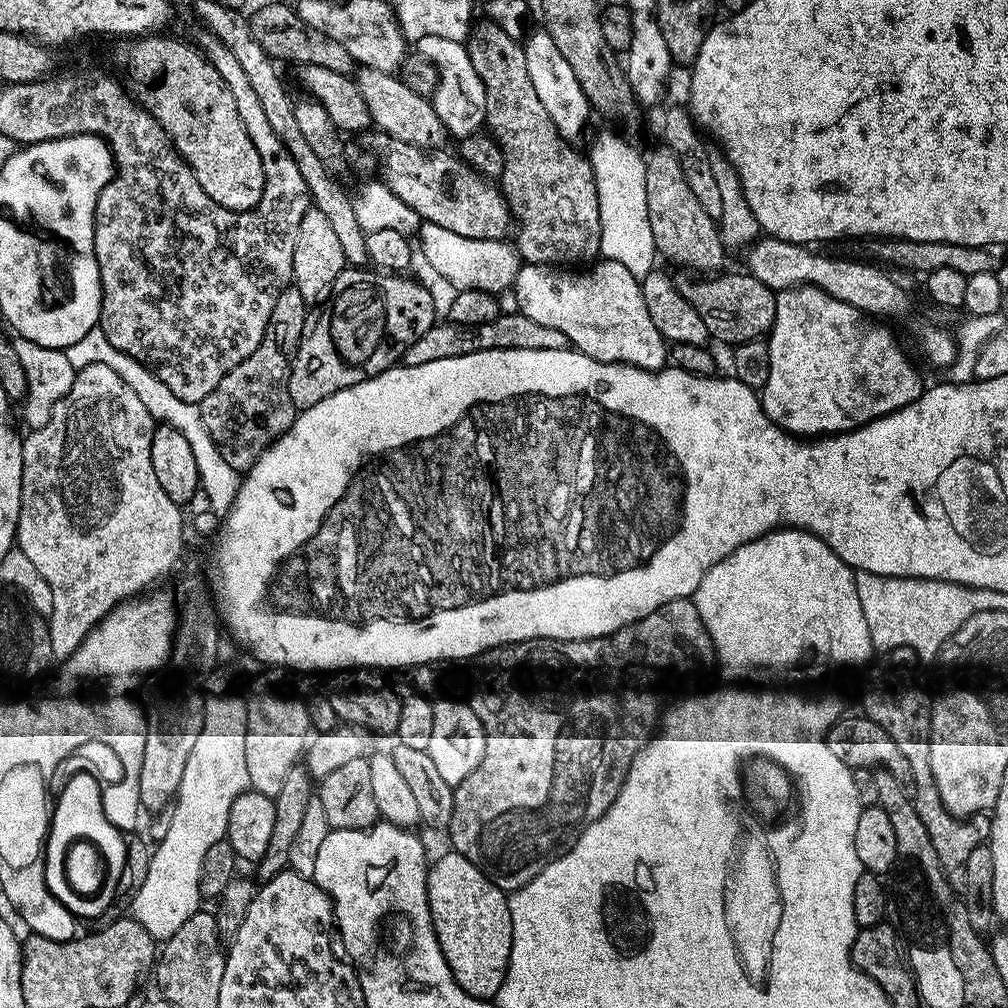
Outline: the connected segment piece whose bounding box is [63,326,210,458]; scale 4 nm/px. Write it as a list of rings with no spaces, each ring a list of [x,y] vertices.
[[[99,326],[92,328],[90,334],[78,338],[74,346],[63,351],[66,359],[70,361],[70,366],[74,366],[77,370],[95,364],[110,366],[110,370],[114,370],[114,374],[118,374],[118,378],[122,378],[122,382],[126,382],[126,386],[130,386],[130,390],[134,390],[138,398],[142,398],[142,406],[150,410],[153,421],[169,424],[171,428],[178,430],[178,434],[183,434],[186,442],[190,442],[190,450],[194,453],[194,458],[198,458],[198,448],[196,448],[198,442],[204,442],[204,440],[208,442],[210,439],[210,430],[206,430],[206,422],[202,422],[199,404],[182,402],[182,398],[178,398],[178,394],[174,394],[174,390],[166,386],[166,382],[162,382],[147,370],[142,371],[139,362],[130,358],[130,354],[122,354],[122,350],[110,346],[110,338],[106,338],[106,334]]]

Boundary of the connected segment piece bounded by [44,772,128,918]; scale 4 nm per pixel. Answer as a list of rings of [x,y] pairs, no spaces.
[[[76,772],[64,784],[64,789],[60,792],[60,797],[54,800],[54,807],[50,812],[50,827],[48,829],[48,839],[46,841],[46,851],[44,853],[44,879],[46,886],[50,890],[52,899],[62,902],[75,917],[81,917],[84,912],[84,905],[77,896],[72,895],[69,888],[65,885],[65,879],[60,875],[61,853],[64,844],[72,837],[90,836],[97,843],[109,848],[111,861],[113,863],[113,873],[120,876],[126,862],[126,843],[125,833],[109,822],[104,813],[104,798],[102,795],[102,784],[95,780],[88,772]]]

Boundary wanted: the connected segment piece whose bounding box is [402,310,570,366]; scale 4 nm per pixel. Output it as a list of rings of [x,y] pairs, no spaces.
[[[518,310],[505,311],[494,322],[482,326],[462,326],[451,322],[437,322],[432,325],[418,342],[414,342],[404,352],[403,366],[423,366],[426,362],[438,362],[442,358],[458,358],[466,354],[478,354],[486,350],[562,350],[569,347],[570,341],[562,330],[542,326],[534,318],[526,318]]]

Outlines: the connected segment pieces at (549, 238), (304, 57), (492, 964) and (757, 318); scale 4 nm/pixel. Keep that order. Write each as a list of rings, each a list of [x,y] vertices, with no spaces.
[[[491,22],[477,23],[473,27],[467,41],[466,47],[470,54],[470,62],[474,62],[474,70],[478,70],[478,78],[482,78],[482,82],[486,86],[486,121],[487,131],[492,139],[497,140],[500,144],[501,152],[504,155],[504,172],[498,179],[499,187],[503,191],[504,200],[508,203],[511,212],[511,219],[518,225],[520,229],[515,229],[516,240],[514,239],[514,247],[520,253],[521,261],[525,264],[546,264],[549,266],[588,266],[600,256],[600,215],[598,214],[598,190],[596,189],[596,179],[592,173],[592,162],[587,155],[579,156],[575,152],[573,145],[569,141],[563,140],[558,134],[558,130],[554,126],[554,122],[550,122],[550,114],[546,114],[546,109],[542,107],[542,102],[538,98],[537,92],[534,90],[534,82],[530,82],[530,74],[526,70],[526,54],[524,53],[521,41],[517,37],[510,37],[506,31],[500,29],[498,25]]]
[[[291,3],[264,4],[256,13],[251,13],[250,23],[258,46],[262,46],[262,50],[266,50],[266,54],[277,62],[293,60],[296,66],[326,66],[326,70],[334,70],[343,76],[353,71],[354,61],[346,46],[334,38],[326,38],[322,30],[314,30],[314,26],[302,22]]]
[[[448,850],[445,856],[431,861],[426,882],[426,894],[430,906],[430,918],[434,926],[434,934],[438,938],[438,946],[462,990],[479,1000],[492,1000],[496,991],[502,986],[506,978],[506,970],[510,962],[512,949],[512,919],[510,918],[509,897],[501,888],[494,886],[470,858]]]
[[[680,272],[680,275],[675,275],[674,283],[680,294],[704,320],[711,339],[737,346],[765,337],[777,316],[776,292],[748,272],[726,273],[701,276]]]

